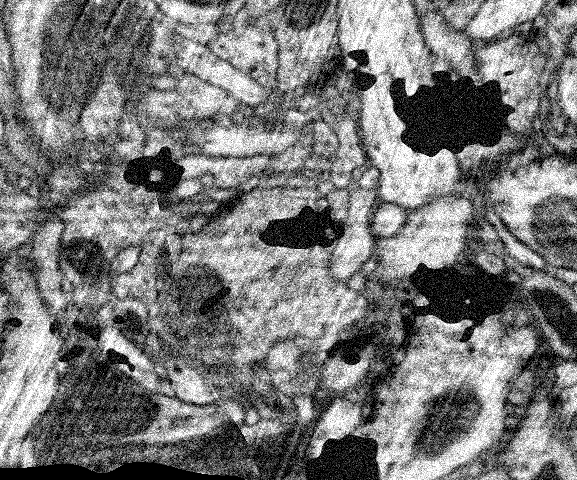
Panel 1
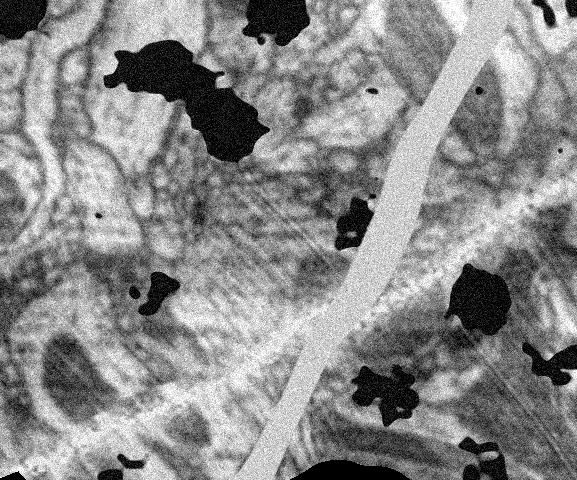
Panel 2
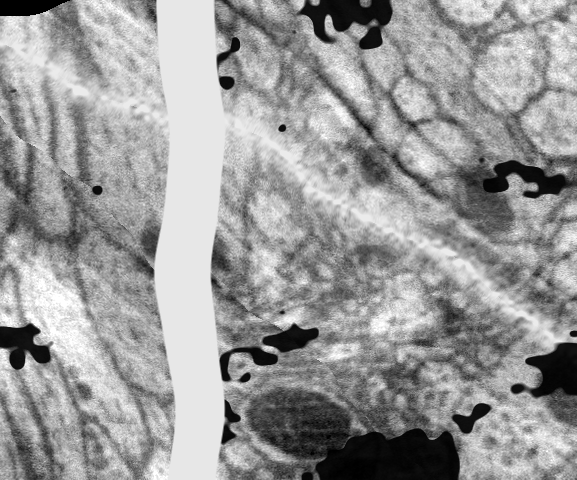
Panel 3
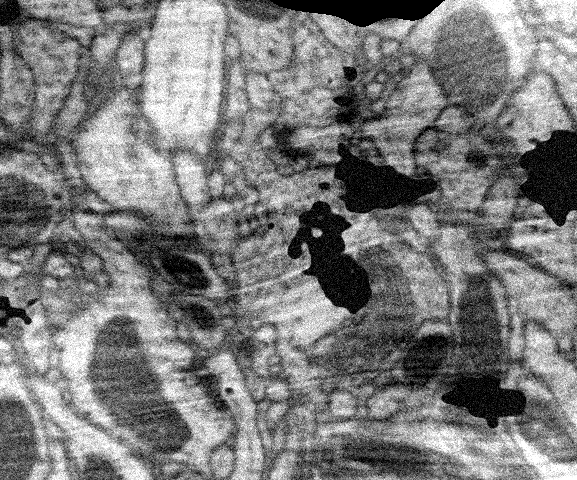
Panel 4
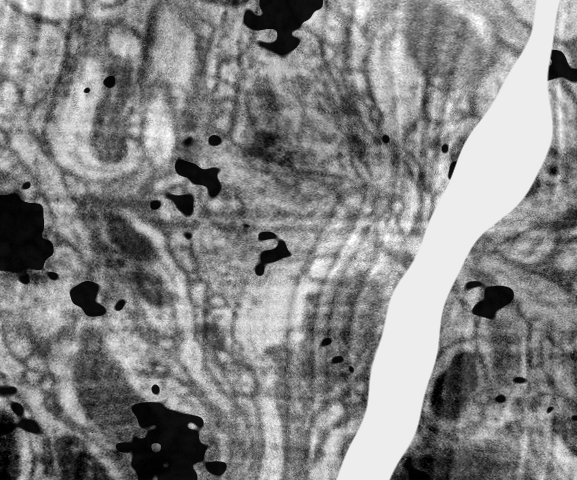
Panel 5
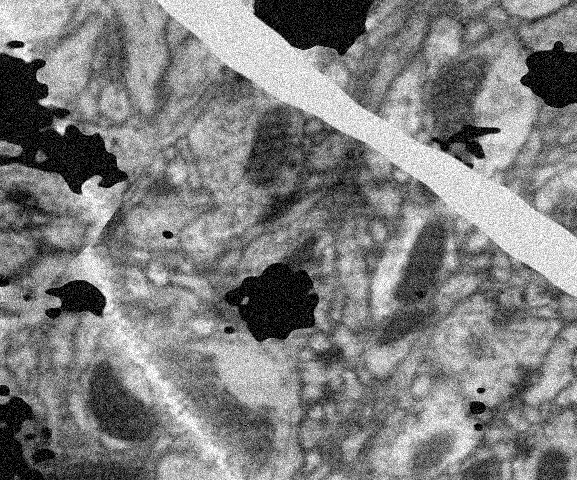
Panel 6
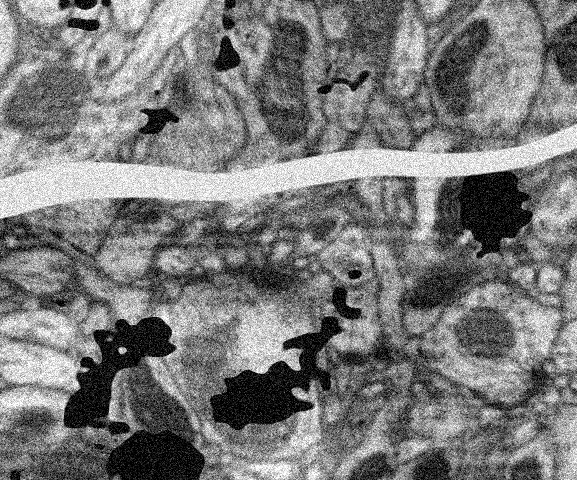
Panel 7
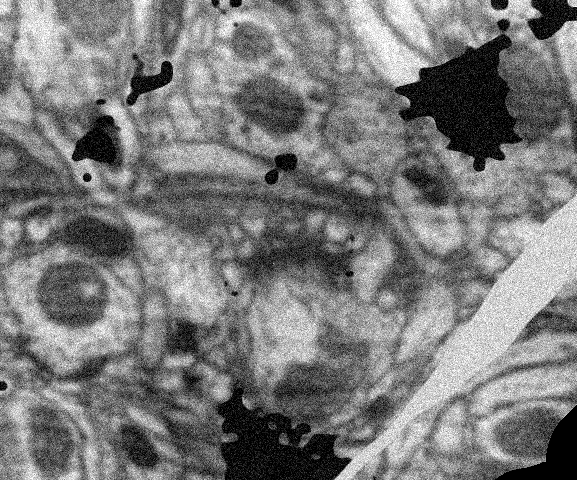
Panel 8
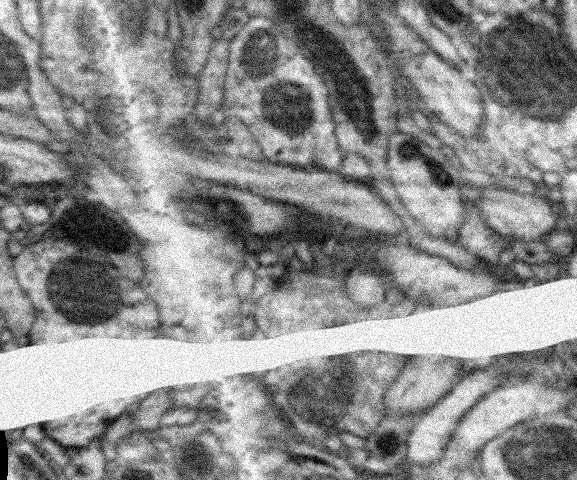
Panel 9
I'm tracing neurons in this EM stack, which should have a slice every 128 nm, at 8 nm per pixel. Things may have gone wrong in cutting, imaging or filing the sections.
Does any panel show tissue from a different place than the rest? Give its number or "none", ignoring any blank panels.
3

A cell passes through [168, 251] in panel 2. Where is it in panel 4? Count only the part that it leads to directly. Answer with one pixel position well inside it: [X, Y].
[218, 230]

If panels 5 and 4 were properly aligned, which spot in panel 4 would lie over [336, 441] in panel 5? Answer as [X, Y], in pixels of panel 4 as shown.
[341, 442]

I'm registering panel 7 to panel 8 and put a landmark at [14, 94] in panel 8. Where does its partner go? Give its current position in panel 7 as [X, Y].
[553, 82]

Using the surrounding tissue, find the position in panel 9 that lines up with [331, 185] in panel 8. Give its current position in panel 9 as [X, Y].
[339, 178]

